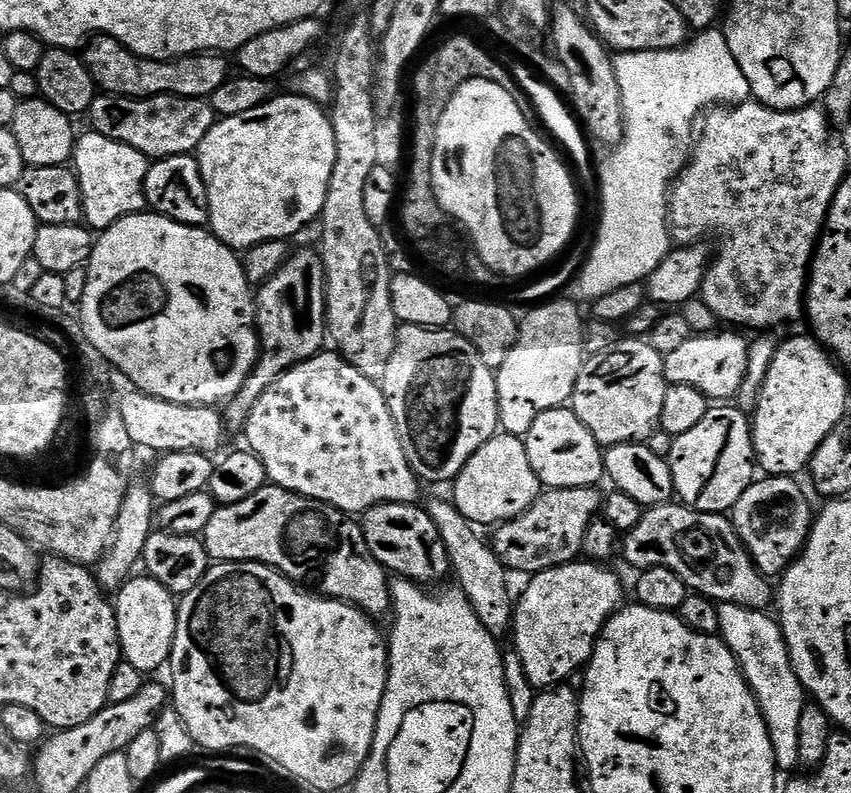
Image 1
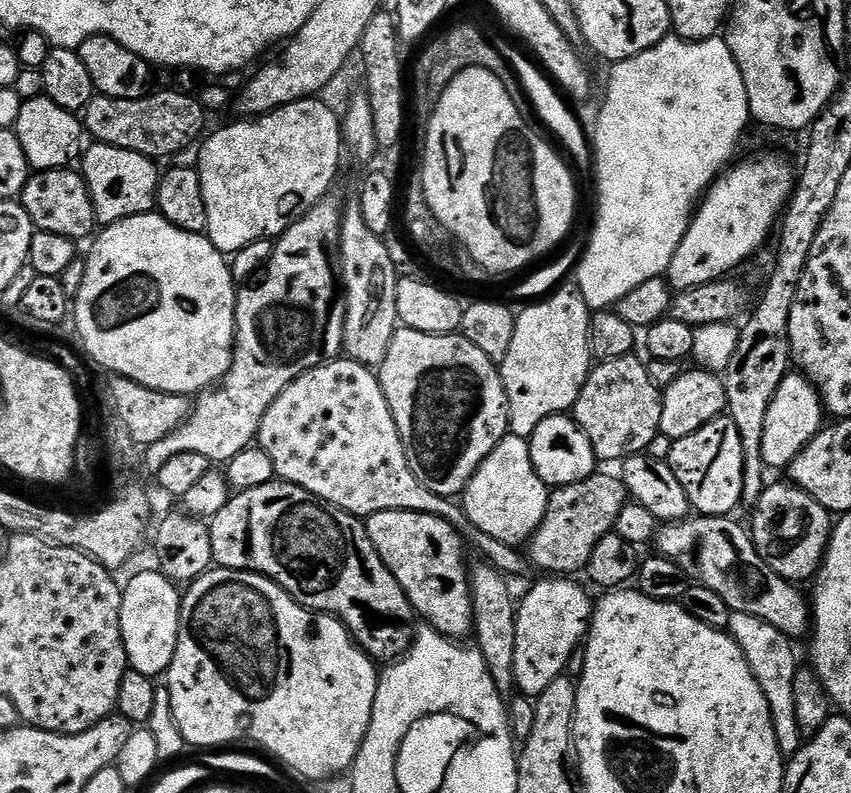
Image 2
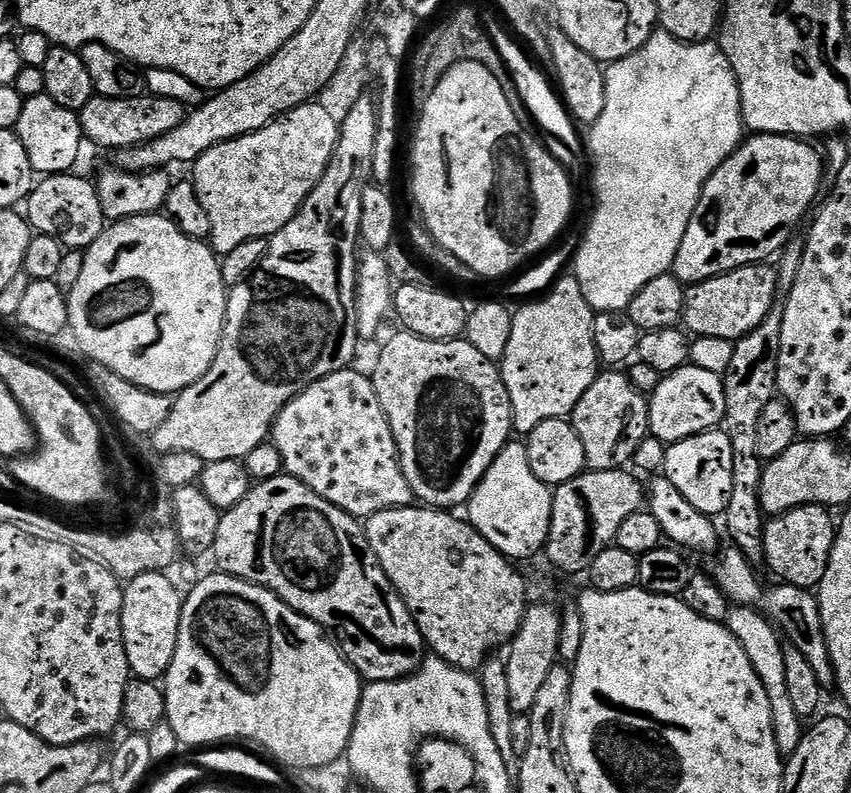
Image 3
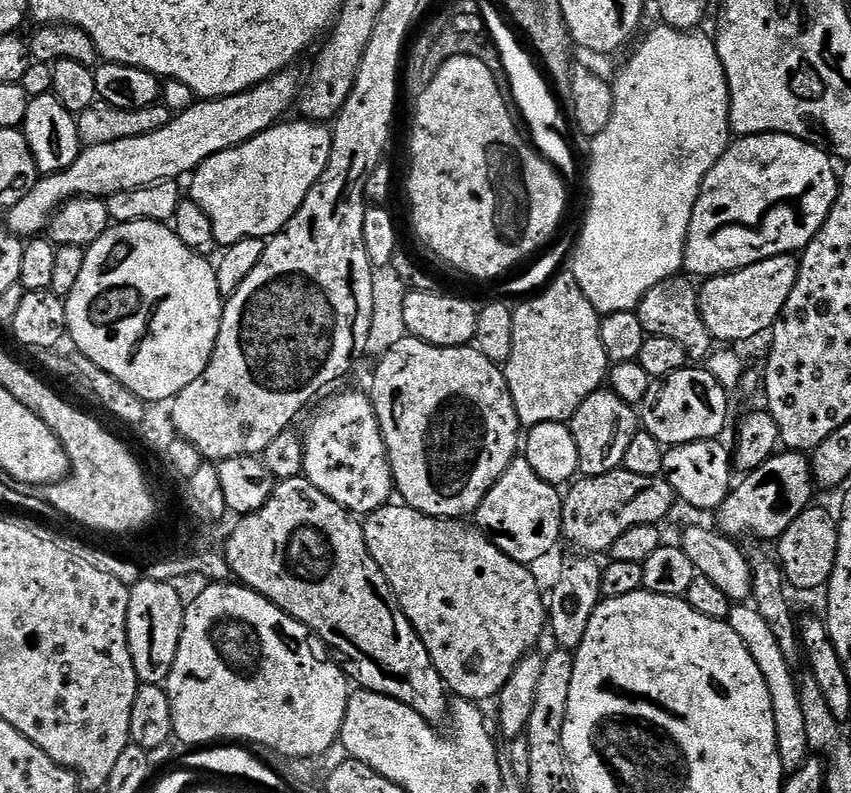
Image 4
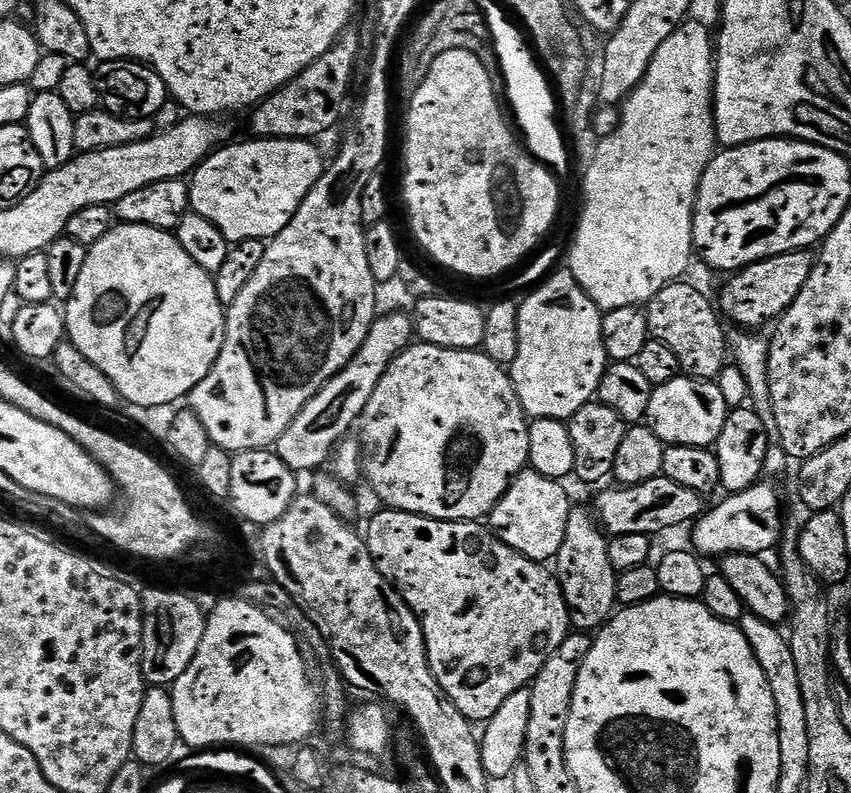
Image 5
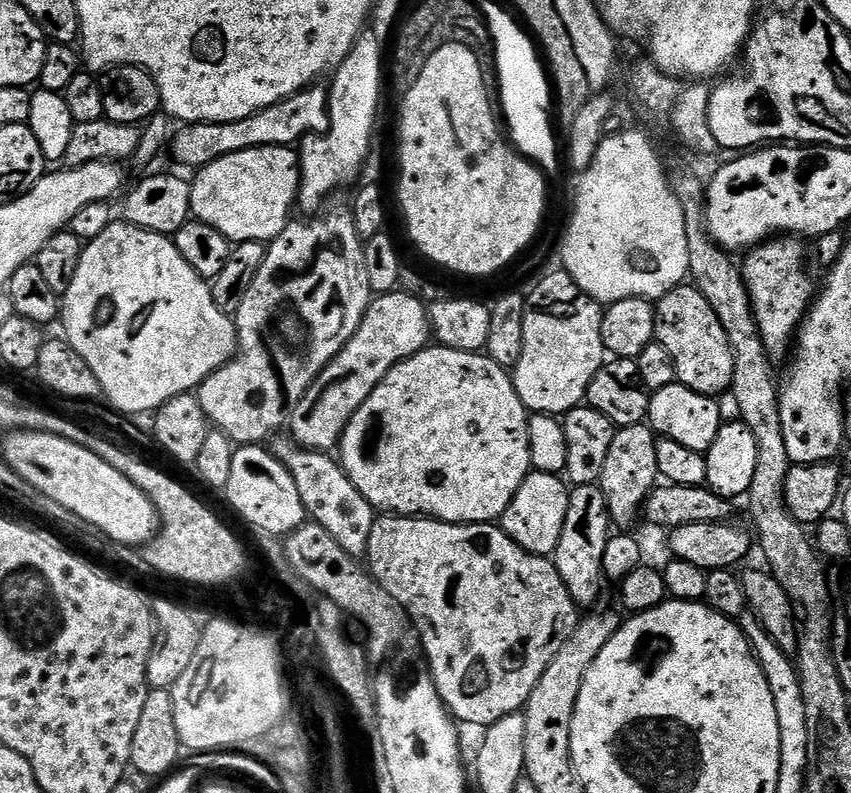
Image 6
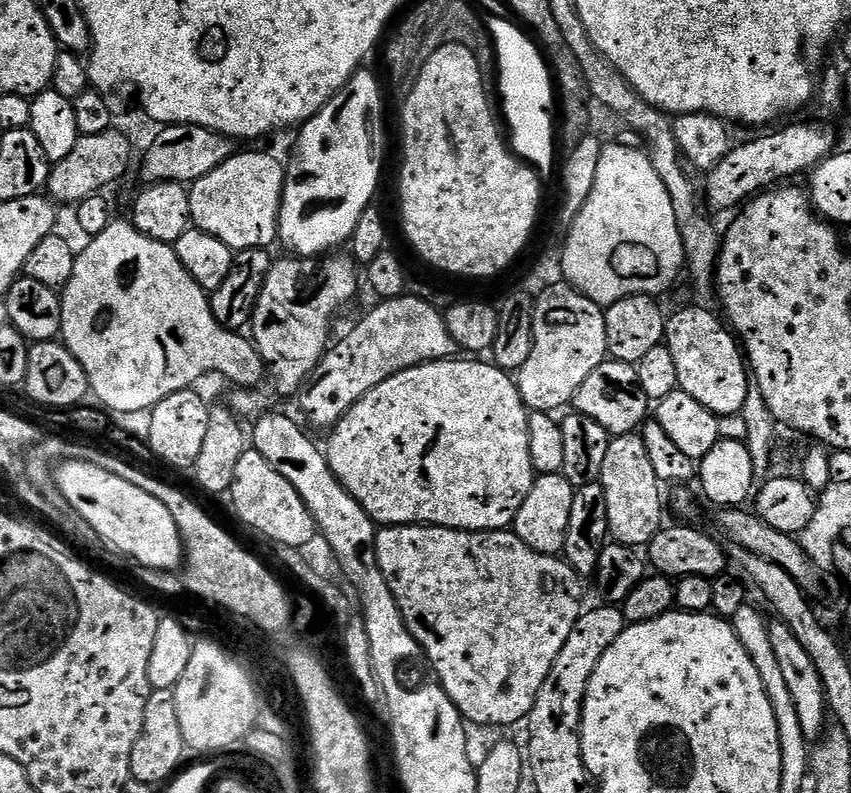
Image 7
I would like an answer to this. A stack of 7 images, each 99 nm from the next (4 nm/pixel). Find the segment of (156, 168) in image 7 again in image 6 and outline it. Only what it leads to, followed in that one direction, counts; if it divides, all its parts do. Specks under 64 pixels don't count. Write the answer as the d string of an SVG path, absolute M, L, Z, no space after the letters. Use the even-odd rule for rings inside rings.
M320 87L303 88L298 94L238 122L184 124L181 132L179 129L172 137L170 153L178 163L185 164L191 170L199 170L226 154L238 154L238 150L299 145L307 137L327 132L330 126L328 88Z

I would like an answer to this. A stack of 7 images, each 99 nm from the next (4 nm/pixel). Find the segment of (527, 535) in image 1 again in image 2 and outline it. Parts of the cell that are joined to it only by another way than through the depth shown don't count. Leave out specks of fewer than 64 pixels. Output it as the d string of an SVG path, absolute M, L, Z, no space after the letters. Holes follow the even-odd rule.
M593 474L587 476L582 482L559 485L548 497L548 509L538 526L532 539L527 541L526 555L533 565L541 568L544 574L576 574L579 570L587 569L590 554L601 538L616 527L616 518L621 508L629 503L628 491L624 489L624 481L612 476Z

